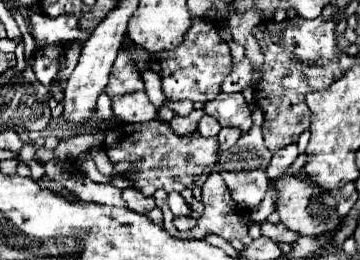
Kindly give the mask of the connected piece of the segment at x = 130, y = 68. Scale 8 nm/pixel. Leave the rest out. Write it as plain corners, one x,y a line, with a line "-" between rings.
119,51
119,57
111,69
109,83
107,83
107,95
117,97
125,93
133,93
143,89
143,79
137,67
131,61
129,51

